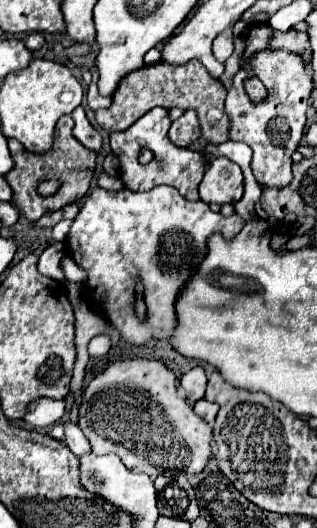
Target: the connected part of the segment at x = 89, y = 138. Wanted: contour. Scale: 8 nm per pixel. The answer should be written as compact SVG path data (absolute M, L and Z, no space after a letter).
M77 107L73 113L73 119L75 119L75 127L73 127L73 135L87 147L87 149L93 149L95 152L99 152L102 147L102 137L87 121L87 117L83 115L83 107Z

